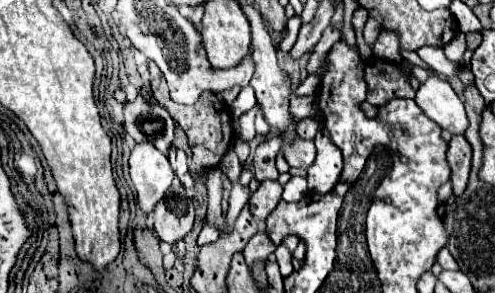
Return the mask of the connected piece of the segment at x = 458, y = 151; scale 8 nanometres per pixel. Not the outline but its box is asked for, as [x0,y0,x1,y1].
[448,136,472,196]

